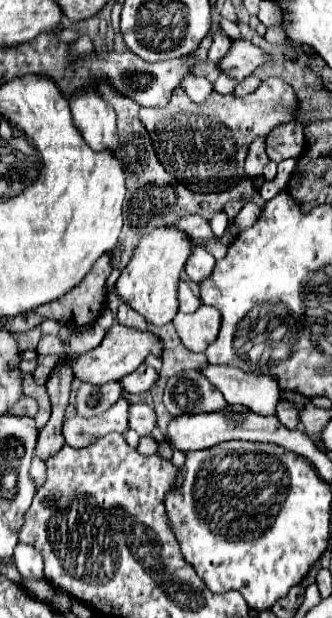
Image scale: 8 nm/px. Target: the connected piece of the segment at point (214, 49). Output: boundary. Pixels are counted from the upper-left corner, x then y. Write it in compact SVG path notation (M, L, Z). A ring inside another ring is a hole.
M216 32L214 34L214 42L210 46L210 52L208 52L208 60L218 66L218 62L228 54L230 46L232 46L232 40L224 32Z

